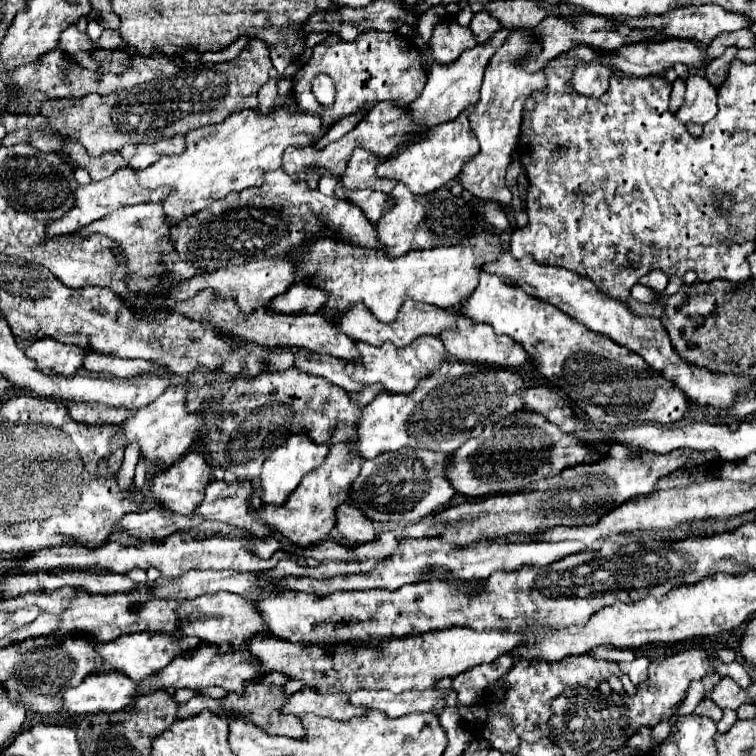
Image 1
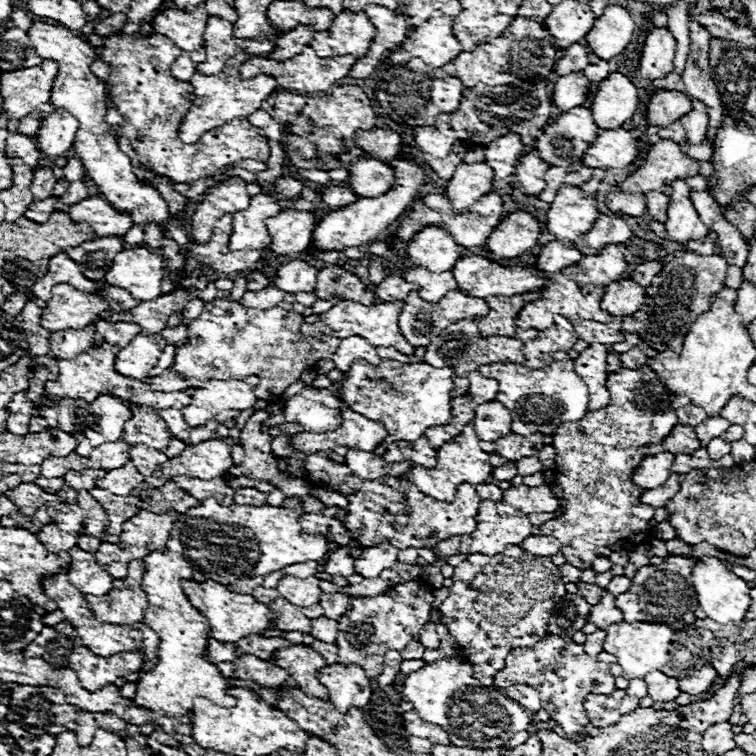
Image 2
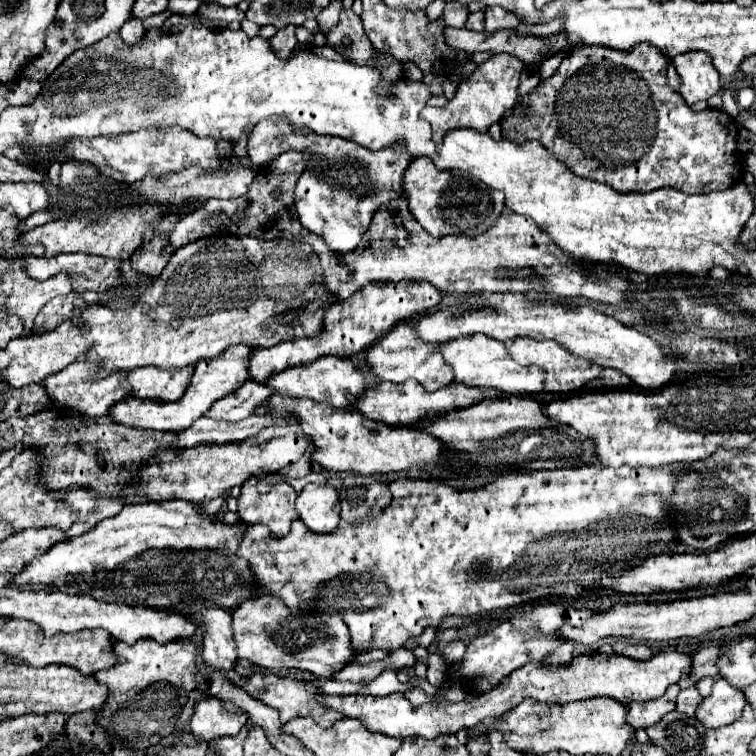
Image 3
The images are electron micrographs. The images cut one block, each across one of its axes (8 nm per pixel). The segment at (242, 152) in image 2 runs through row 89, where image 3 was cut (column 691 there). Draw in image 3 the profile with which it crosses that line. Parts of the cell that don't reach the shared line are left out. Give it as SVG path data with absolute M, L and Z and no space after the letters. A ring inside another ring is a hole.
M576 46L568 52L568 56L562 60L562 64L558 66L558 70L544 80L542 84L538 84L530 94L524 96L524 104L514 108L512 114L504 116L500 120L500 128L502 128L502 136L508 140L516 140L516 142L526 142L526 140L540 140L546 148L552 150L554 140L546 134L548 128L554 128L556 134L556 126L566 128L560 132L566 132L566 138L572 144L572 172L580 178L588 178L588 180L596 180L602 184L612 186L616 192L652 192L658 188L676 188L682 190L686 194L704 194L710 190L724 190L732 184L736 184L742 174L744 174L744 164L740 162L740 158L736 158L736 142L738 142L738 126L736 120L730 118L724 110L704 110L704 112L694 112L690 110L690 106L680 98L678 92L674 92L668 84L666 84L666 70L668 70L668 58L664 58L664 54L660 54L660 50L656 50L654 46L636 46L634 50L604 50L604 46Z

